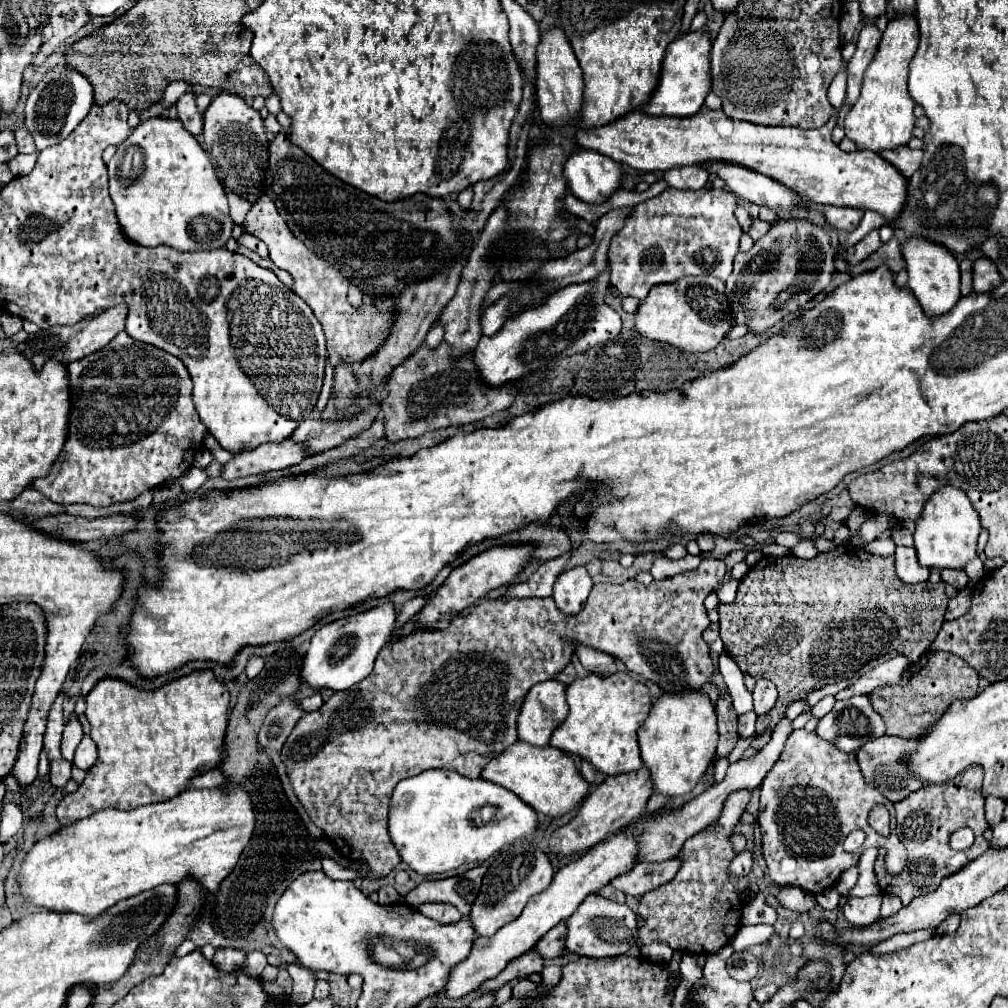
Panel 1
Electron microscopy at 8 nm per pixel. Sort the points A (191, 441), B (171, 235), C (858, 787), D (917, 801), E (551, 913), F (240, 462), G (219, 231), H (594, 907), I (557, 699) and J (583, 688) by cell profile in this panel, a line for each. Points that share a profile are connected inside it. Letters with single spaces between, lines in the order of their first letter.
A
B G
C
D
E
F
H
I
J

